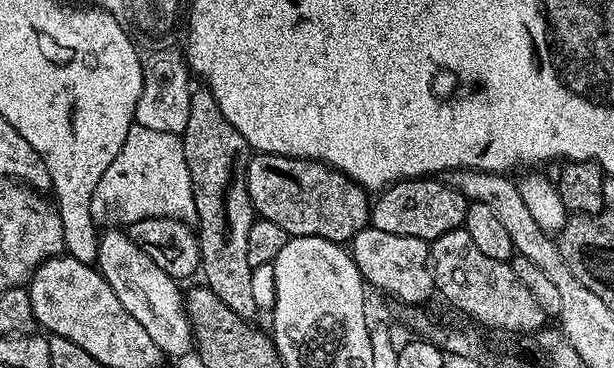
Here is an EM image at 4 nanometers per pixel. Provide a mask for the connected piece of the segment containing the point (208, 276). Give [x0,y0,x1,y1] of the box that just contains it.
[183,90,259,321]

